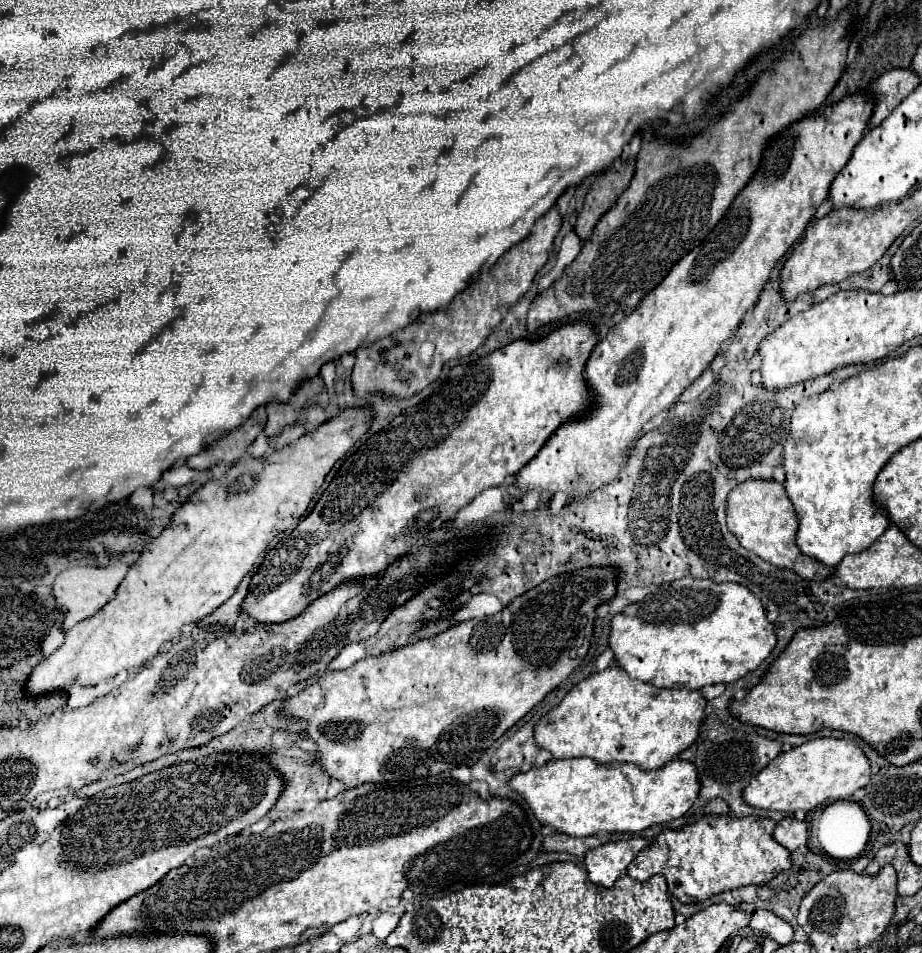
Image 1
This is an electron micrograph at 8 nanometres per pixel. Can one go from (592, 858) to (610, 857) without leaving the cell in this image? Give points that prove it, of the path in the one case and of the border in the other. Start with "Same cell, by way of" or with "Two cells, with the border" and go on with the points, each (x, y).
Same cell, by way of (601, 851)

